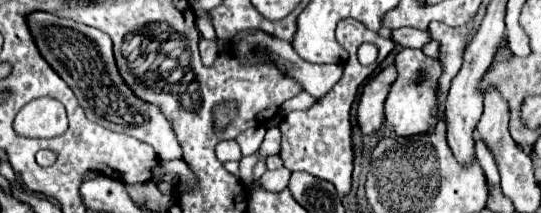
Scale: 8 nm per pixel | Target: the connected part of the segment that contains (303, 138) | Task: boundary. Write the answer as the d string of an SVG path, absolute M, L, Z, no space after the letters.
M347 18L341 20L336 28L336 38L340 45L349 52L345 62L345 73L341 81L311 109L289 113L279 131L283 135L281 159L289 171L305 171L313 177L331 181L337 187L339 195L349 195L351 191L351 175L353 175L353 141L351 141L351 107L357 97L359 85L379 67L379 61L371 67L363 67L357 59L358 47L364 42L371 42L379 47L379 59L383 61L394 49L395 43L389 38L381 37L376 31L367 29L362 23Z

